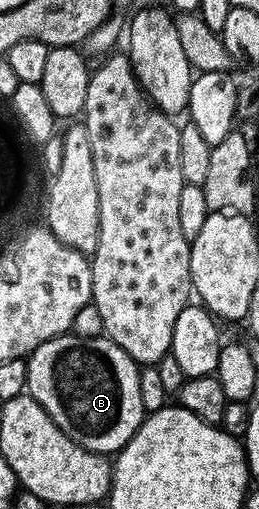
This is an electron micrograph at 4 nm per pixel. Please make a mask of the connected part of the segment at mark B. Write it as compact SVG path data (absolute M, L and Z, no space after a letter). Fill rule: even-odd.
M62 335L47 339L27 358L27 393L83 448L116 455L135 435L147 414L139 399L141 369L108 337Z

